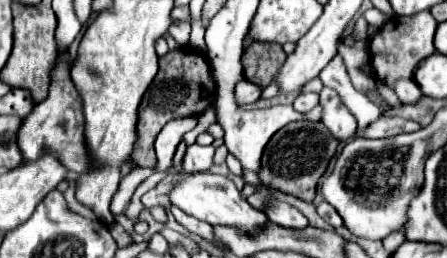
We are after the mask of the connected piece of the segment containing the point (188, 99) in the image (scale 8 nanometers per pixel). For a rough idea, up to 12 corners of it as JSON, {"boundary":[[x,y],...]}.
{"boundary":[[170,50],[146,90],[132,160],[156,168],[166,122],[216,100],[208,60]]}

